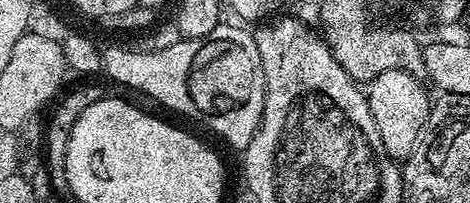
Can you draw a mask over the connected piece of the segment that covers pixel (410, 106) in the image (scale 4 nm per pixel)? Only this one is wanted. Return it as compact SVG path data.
M387 69L379 73L379 77L369 80L367 84L367 98L371 117L375 117L375 125L379 129L379 137L383 139L383 149L398 161L403 161L411 153L417 135L429 116L431 95L425 92L418 76L411 71Z

